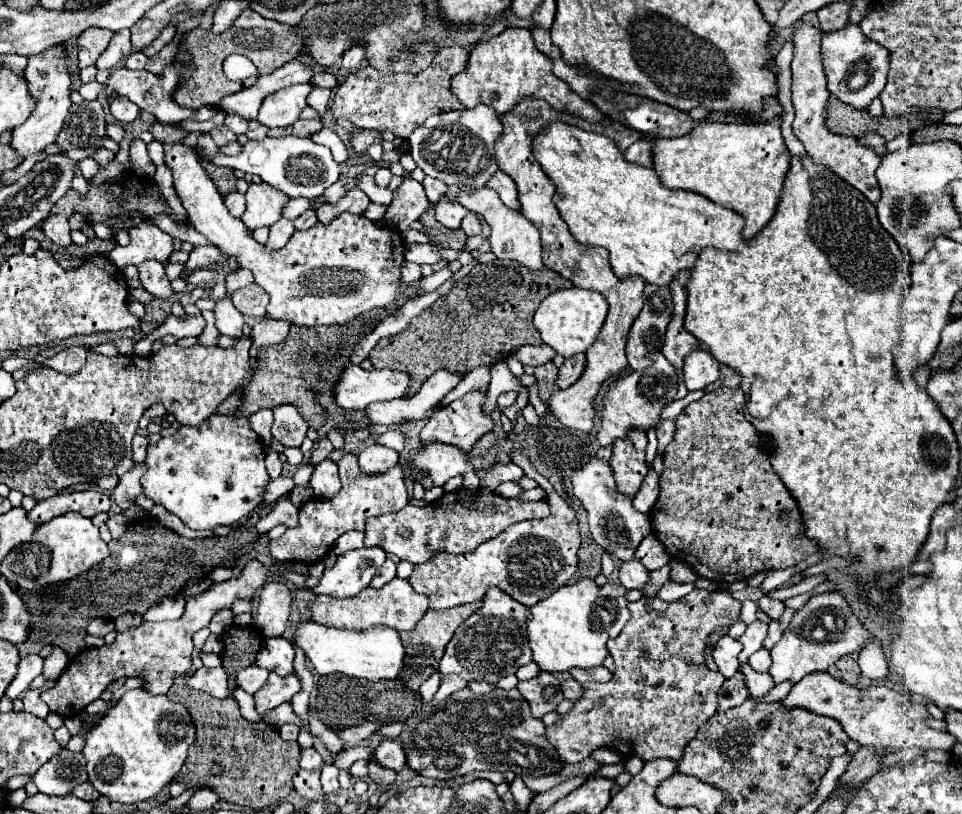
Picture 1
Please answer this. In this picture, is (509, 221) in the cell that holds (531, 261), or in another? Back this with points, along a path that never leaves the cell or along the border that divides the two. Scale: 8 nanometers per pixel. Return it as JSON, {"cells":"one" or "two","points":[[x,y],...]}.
{"cells":"one","points":[[519,243]]}

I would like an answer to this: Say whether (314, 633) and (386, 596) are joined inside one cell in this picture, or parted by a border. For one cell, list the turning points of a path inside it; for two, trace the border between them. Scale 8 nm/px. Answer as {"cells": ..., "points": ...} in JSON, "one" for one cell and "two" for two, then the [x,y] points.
{"cells":"two","points":[[313,622],[336,628],[347,628],[351,631],[368,631],[377,625],[384,625],[400,632]]}

